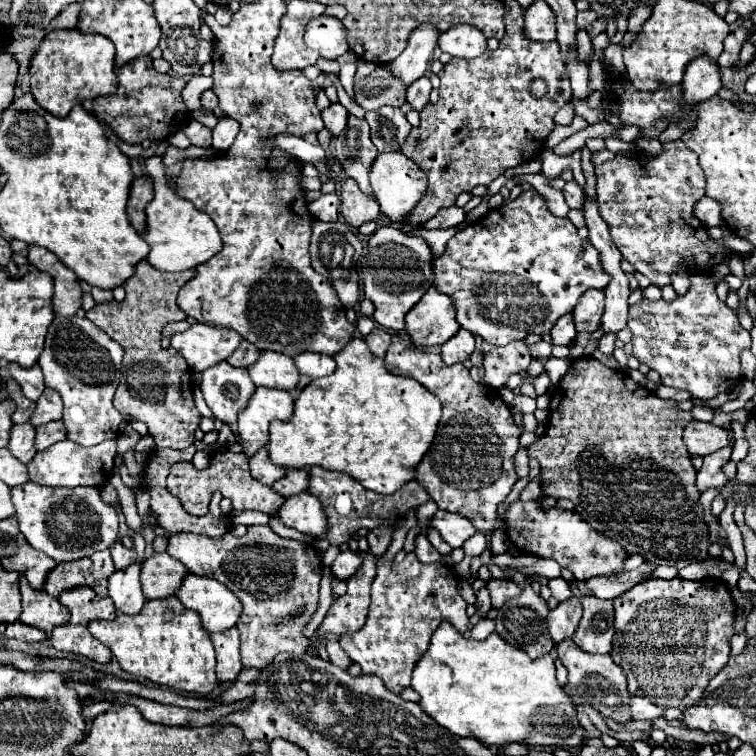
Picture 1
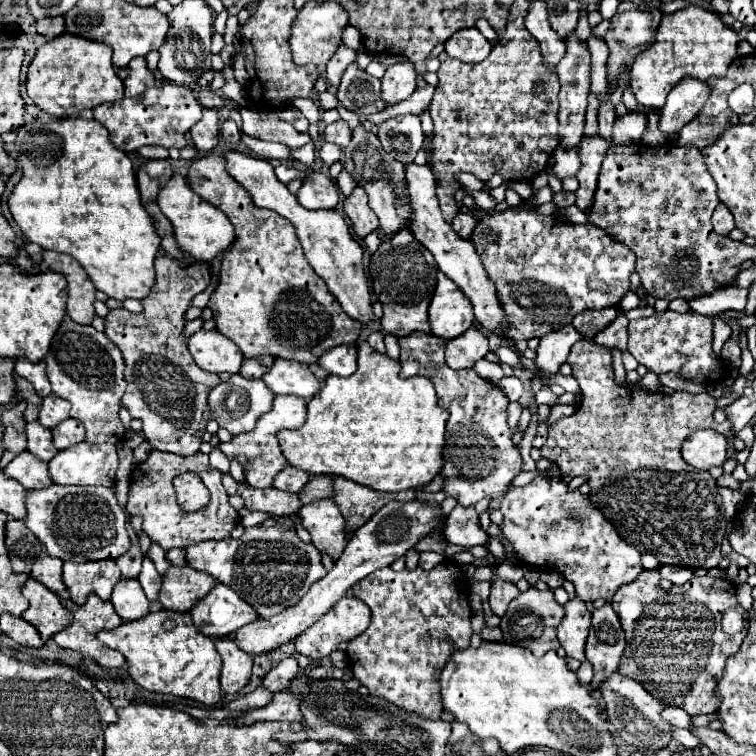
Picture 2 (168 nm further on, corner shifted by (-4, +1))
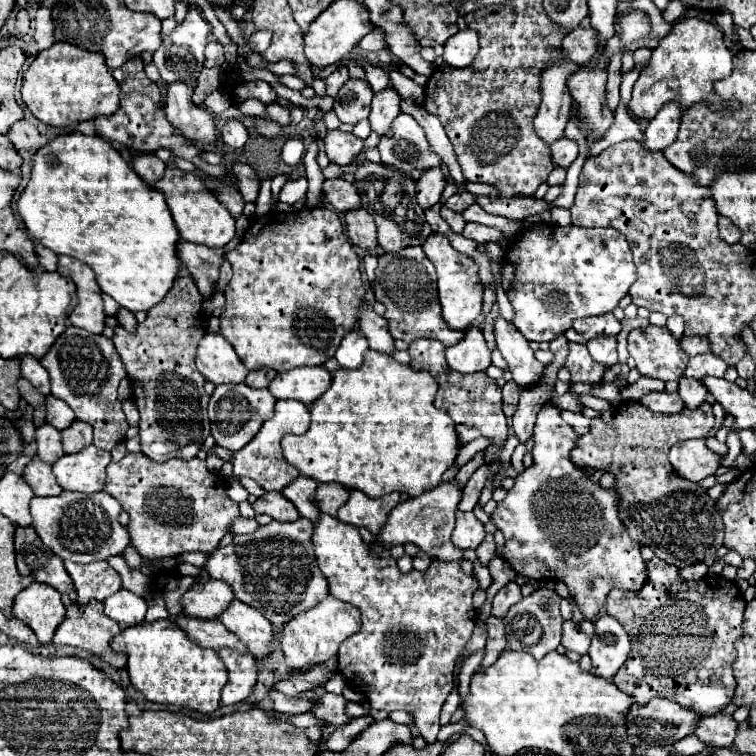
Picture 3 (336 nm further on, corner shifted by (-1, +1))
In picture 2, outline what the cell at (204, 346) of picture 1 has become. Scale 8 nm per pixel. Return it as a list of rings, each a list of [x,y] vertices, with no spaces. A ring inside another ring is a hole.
[[[217,330],[195,332],[187,340],[187,346],[199,368],[217,374],[239,372],[243,352],[239,350],[239,346],[235,346],[235,342],[231,342],[231,338],[219,334]]]

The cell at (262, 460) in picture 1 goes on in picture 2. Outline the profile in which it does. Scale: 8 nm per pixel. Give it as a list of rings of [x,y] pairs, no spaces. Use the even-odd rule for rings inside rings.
[[[285,466],[277,476],[275,476],[275,482],[273,486],[279,488],[279,490],[285,490],[285,492],[299,492],[305,482],[309,480],[309,474],[295,468],[295,466]]]

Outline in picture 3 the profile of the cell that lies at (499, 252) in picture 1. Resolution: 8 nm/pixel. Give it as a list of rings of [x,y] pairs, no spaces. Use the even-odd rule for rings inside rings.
[[[542,224],[524,230],[524,234],[508,248],[502,260],[502,286],[506,296],[514,306],[514,324],[534,342],[550,342],[562,336],[576,318],[600,316],[612,312],[618,302],[628,294],[628,288],[634,284],[636,268],[632,262],[632,252],[626,238],[614,228],[580,228],[580,226],[556,226]]]

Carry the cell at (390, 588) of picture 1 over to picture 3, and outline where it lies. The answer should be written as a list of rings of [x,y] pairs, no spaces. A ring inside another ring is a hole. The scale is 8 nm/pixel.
[[[328,514],[320,516],[318,526],[314,528],[312,544],[316,550],[316,560],[322,574],[328,580],[328,590],[334,598],[348,602],[360,610],[360,630],[354,632],[340,646],[338,652],[338,672],[344,676],[350,688],[362,692],[374,710],[404,710],[416,720],[416,728],[420,730],[426,744],[436,742],[440,730],[440,710],[448,694],[452,692],[454,680],[454,664],[472,636],[472,628],[476,622],[476,610],[472,606],[472,594],[480,588],[474,574],[462,572],[458,562],[442,562],[432,560],[426,572],[408,572],[402,574],[392,558],[390,550],[384,554],[376,554],[370,544],[366,544],[358,532],[358,528],[340,522]]]

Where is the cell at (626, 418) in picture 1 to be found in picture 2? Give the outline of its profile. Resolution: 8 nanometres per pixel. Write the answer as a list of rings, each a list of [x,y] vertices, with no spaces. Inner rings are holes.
[[[579,340],[573,348],[573,352],[569,354],[569,360],[567,360],[571,366],[573,366],[573,376],[577,378],[579,382],[579,388],[581,388],[581,398],[579,402],[575,404],[577,412],[573,416],[569,416],[567,420],[557,420],[551,428],[549,428],[549,436],[547,436],[547,442],[543,444],[541,448],[541,456],[551,460],[559,472],[561,472],[561,478],[573,478],[573,476],[589,476],[587,484],[591,486],[591,492],[589,492],[589,500],[591,504],[615,526],[615,530],[619,532],[619,536],[627,542],[627,544],[633,544],[641,550],[645,550],[647,554],[653,554],[661,564],[673,564],[673,566],[685,566],[685,568],[715,568],[721,560],[721,540],[723,540],[723,532],[725,532],[725,516],[723,516],[723,508],[721,506],[721,496],[717,494],[717,484],[715,480],[711,478],[711,474],[707,470],[695,470],[695,466],[689,466],[687,462],[681,460],[681,444],[683,440],[697,428],[715,428],[715,422],[713,422],[713,412],[715,412],[715,398],[707,392],[701,392],[701,394],[687,394],[687,392],[673,392],[673,394],[665,394],[665,392],[651,392],[651,390],[645,390],[641,386],[635,386],[635,384],[617,384],[615,382],[615,374],[613,374],[613,368],[611,368],[611,352],[595,342],[589,342],[589,340]]]

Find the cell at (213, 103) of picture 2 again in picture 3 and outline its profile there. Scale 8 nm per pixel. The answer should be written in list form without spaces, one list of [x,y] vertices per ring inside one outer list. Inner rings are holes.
[[[212,67],[202,69],[198,80],[196,80],[196,88],[194,88],[194,96],[192,102],[194,104],[202,104],[206,100],[208,94],[212,94],[214,90],[218,90],[222,84],[222,69],[220,67]]]

